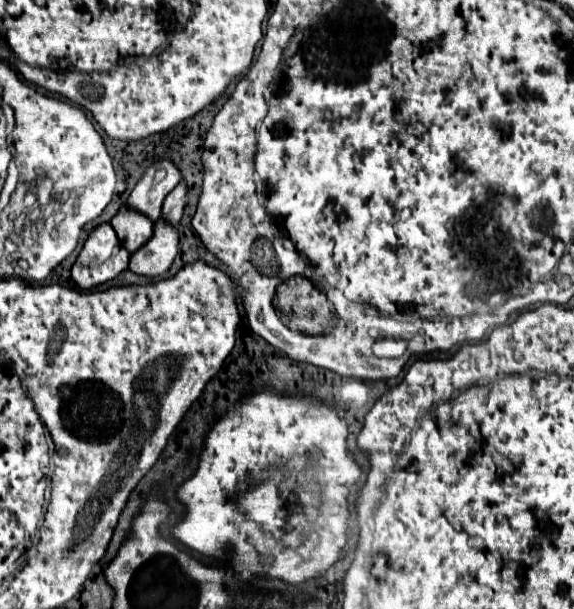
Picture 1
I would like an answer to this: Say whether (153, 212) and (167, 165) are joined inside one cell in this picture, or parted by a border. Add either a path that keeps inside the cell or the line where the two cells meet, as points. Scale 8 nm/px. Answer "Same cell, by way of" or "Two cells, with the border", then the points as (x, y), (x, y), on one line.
Same cell, by way of (170, 175)

